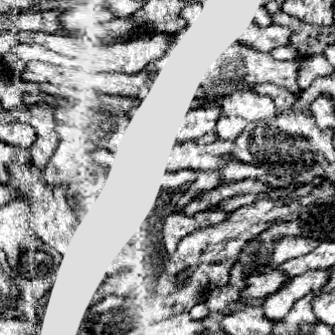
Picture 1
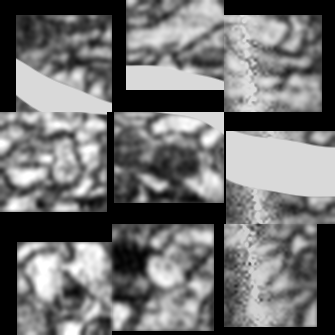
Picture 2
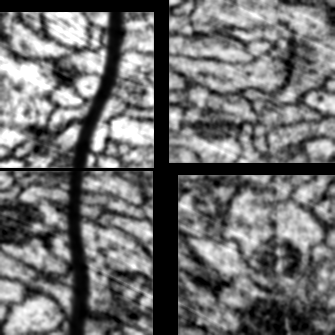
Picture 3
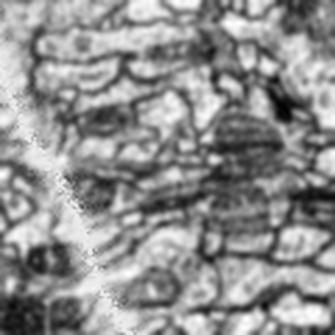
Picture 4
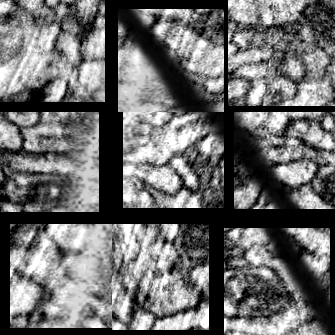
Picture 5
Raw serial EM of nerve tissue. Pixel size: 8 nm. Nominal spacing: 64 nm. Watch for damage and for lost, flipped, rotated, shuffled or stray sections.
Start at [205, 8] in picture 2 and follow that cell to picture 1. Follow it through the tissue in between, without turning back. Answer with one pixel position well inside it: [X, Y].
[66, 82]

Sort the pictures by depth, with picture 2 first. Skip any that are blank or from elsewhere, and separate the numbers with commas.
2, 5, 1, 3, 4

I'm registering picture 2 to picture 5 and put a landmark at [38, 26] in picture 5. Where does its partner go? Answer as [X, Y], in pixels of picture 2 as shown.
[307, 66]

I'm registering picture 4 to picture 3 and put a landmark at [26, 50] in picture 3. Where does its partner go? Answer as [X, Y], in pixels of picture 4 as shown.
[295, 26]

